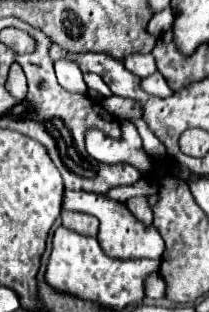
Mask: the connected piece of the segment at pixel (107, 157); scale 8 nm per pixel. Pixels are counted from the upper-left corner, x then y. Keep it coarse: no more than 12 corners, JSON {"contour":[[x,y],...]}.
{"contour":[[122,124],[118,140],[86,130],[86,150],[102,164],[130,164],[142,174],[154,168],[140,134]]}

